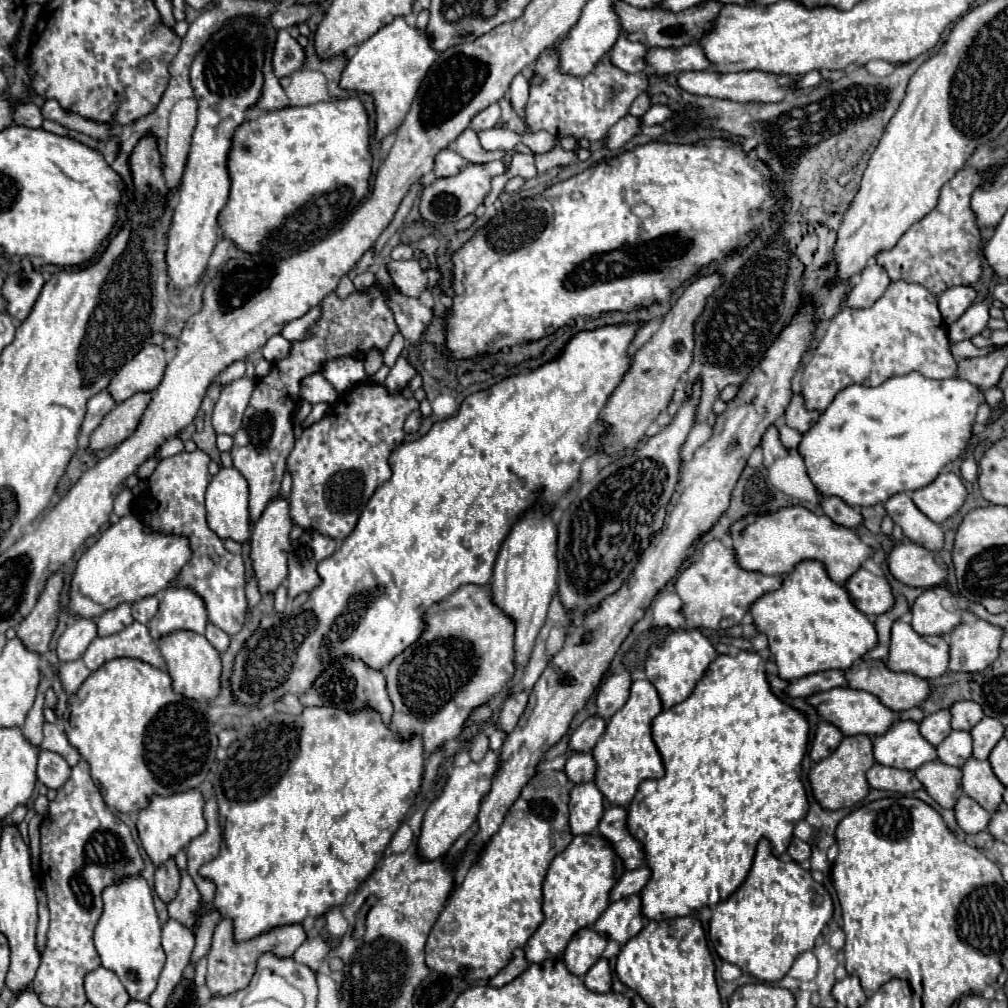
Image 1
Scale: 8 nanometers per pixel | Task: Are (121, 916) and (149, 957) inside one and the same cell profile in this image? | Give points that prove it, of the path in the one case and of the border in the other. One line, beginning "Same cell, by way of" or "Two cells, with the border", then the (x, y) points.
Same cell, by way of (139, 929)

